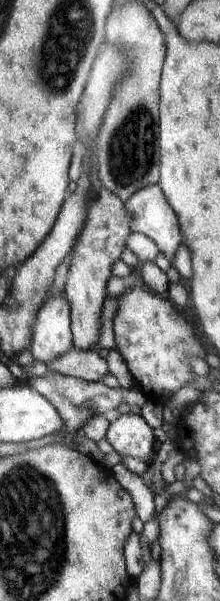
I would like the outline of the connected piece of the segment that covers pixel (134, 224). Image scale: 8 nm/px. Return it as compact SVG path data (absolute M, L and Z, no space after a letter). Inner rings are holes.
M158 184L146 186L124 202L130 230L151 238L173 265L180 244L183 243L178 218Z

